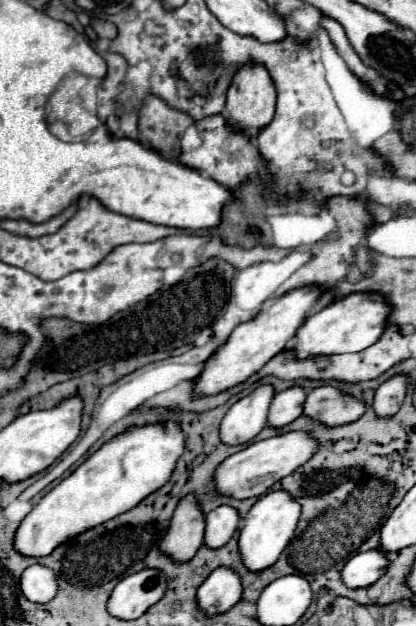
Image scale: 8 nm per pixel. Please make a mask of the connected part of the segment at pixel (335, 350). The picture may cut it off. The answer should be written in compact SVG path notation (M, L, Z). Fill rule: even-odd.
M351 293L345 299L337 299L325 309L307 317L305 323L297 329L297 335L289 341L287 349L299 361L363 351L381 337L387 315L389 315L389 305L383 297L373 293Z

